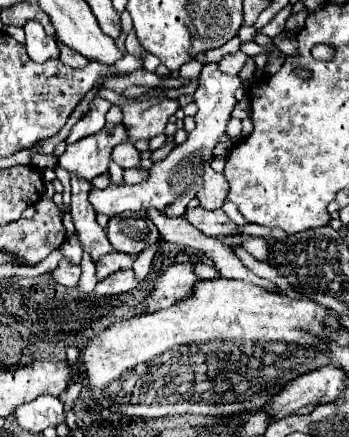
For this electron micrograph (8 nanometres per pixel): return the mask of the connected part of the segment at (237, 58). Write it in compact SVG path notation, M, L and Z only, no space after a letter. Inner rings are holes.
M236 52L236 54L230 54L230 56L224 56L220 60L220 68L224 68L224 72L228 74L240 74L240 70L244 68L246 64L246 54L244 52Z

